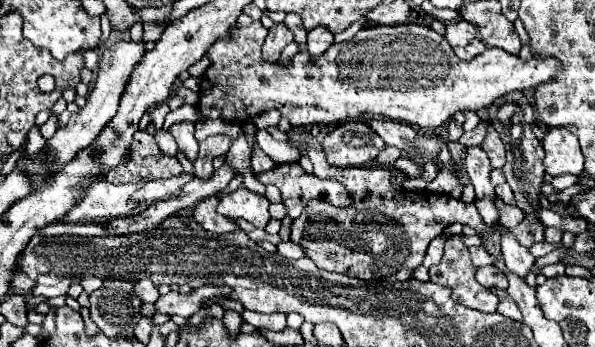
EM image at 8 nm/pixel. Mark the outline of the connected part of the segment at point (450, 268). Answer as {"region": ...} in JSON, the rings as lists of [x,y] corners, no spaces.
{"region":[[[448,236],[440,264],[430,266],[430,280],[450,288],[452,298],[462,306],[480,312],[496,312],[498,296],[478,284],[474,274],[476,266],[470,262],[470,252],[468,246],[462,242],[462,236]]]}

